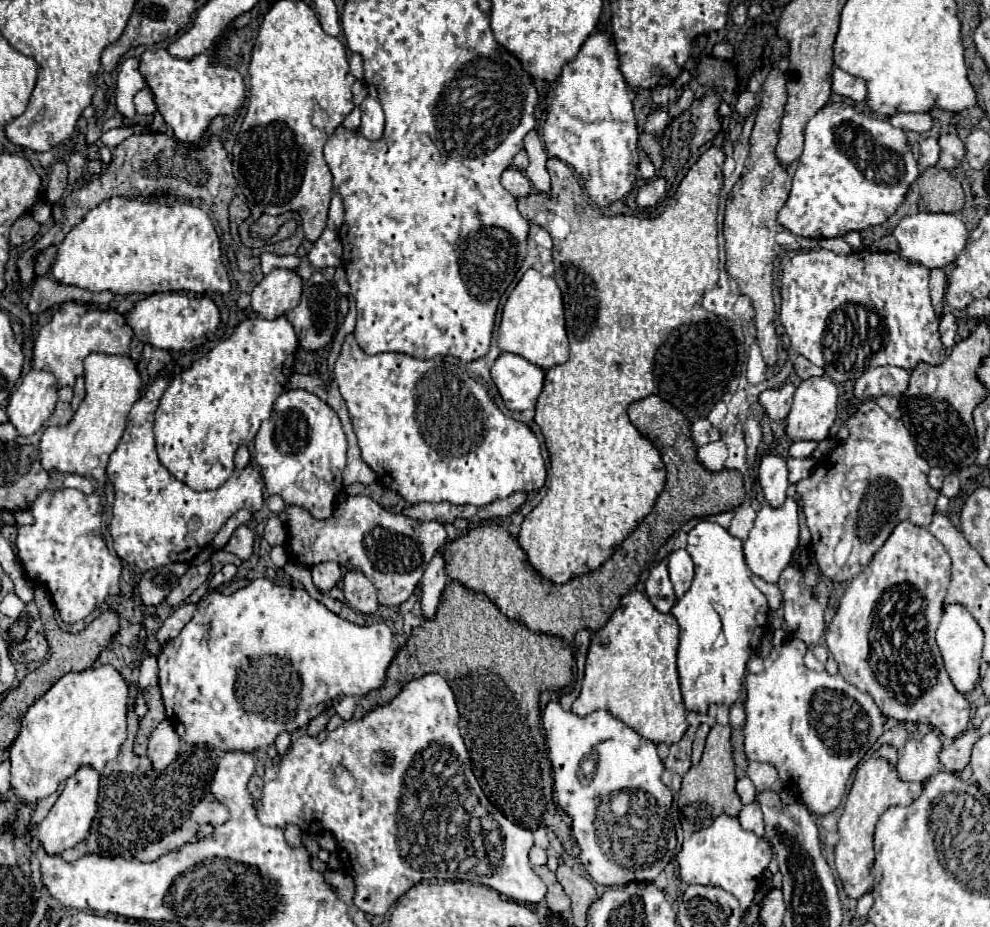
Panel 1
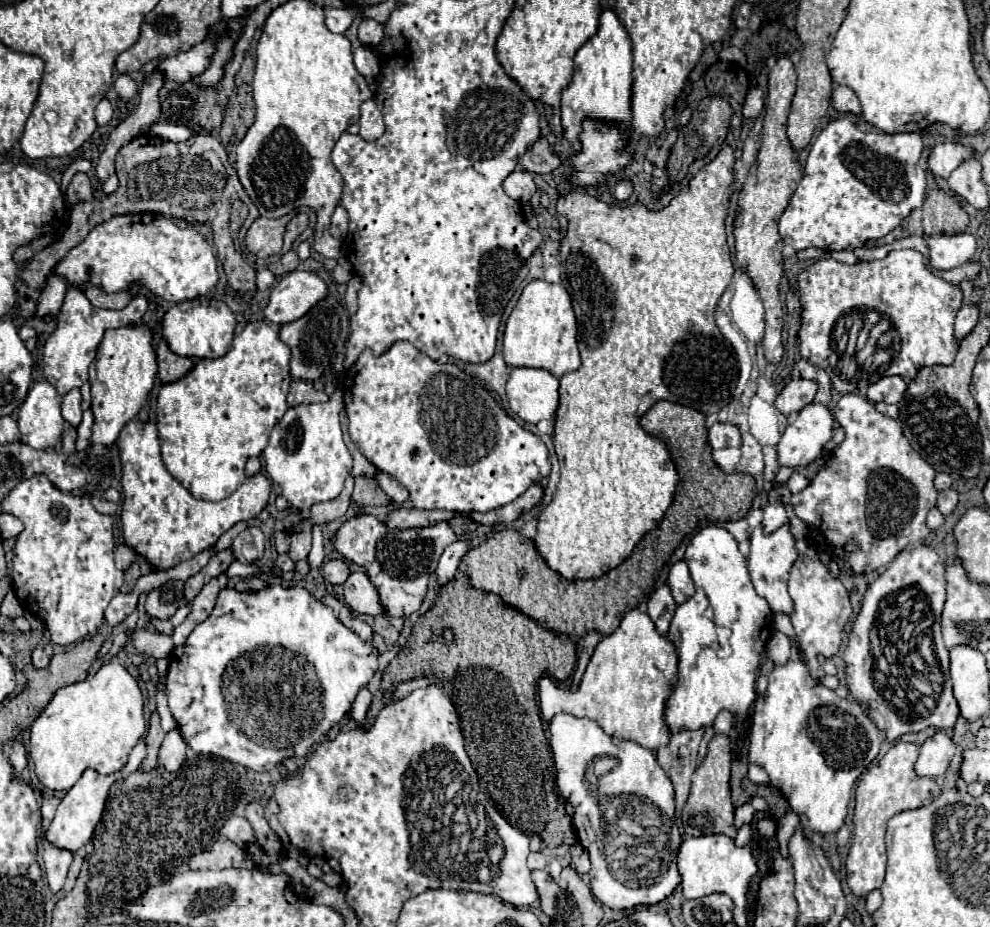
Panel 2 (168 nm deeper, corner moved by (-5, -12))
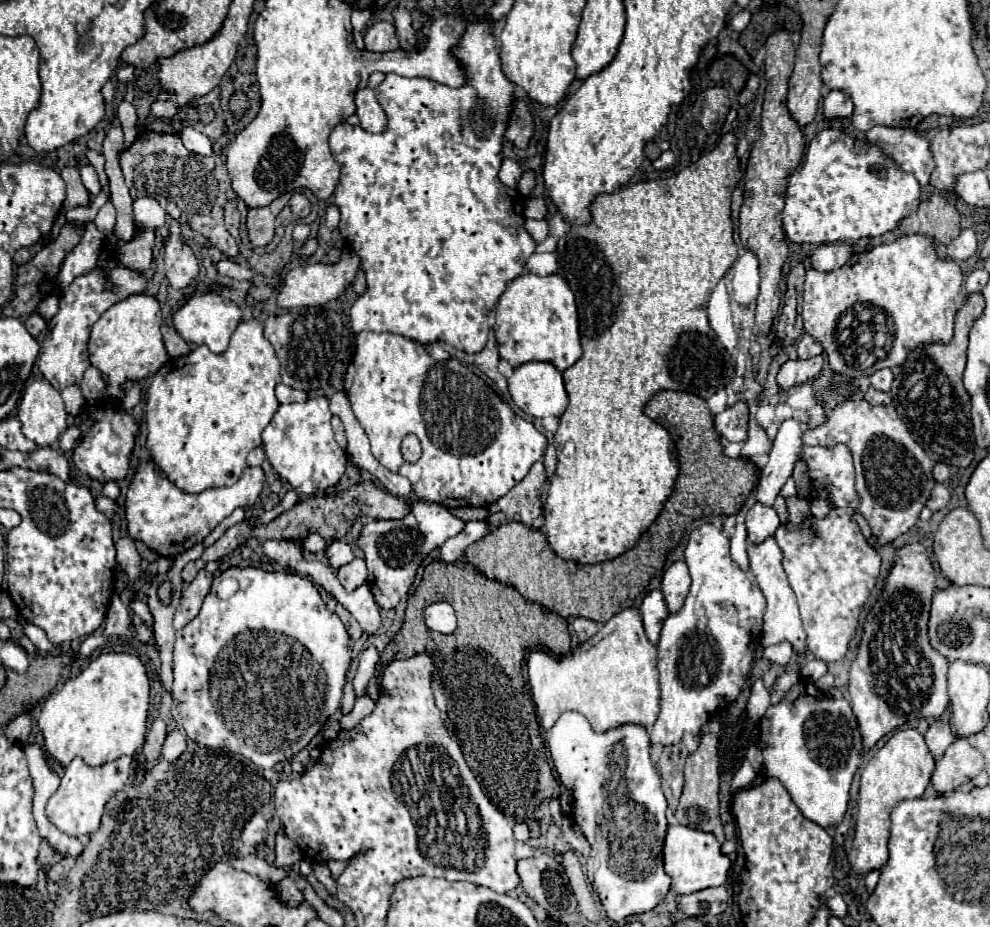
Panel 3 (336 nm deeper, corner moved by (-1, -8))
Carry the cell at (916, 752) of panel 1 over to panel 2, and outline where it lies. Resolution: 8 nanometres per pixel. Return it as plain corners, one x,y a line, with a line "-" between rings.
937,731
919,747
915,773
921,777
933,777
933,779
941,777
949,769
953,755
955,755
953,741
943,731

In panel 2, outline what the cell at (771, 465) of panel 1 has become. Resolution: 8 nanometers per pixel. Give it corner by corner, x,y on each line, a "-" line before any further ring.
775,501
775,505
767,505
763,509
763,529
765,529
765,533
777,531
783,523
787,523
787,513
785,513
785,505
781,501

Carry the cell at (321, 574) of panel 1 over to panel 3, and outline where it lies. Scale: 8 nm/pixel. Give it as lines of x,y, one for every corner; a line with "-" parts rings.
339,539
337,541
331,541
331,545
325,549
325,553
327,553
329,563
331,563
333,569
339,569
341,565
353,561
353,557
355,557
351,545
347,545
345,541
339,541

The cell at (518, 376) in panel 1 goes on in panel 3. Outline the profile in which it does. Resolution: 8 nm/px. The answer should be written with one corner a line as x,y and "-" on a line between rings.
525,363
509,377
509,393
519,409
541,419
545,415
561,417
569,397
561,373
551,363

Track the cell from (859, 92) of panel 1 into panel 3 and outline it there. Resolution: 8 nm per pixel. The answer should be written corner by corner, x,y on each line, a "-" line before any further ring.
829,91
829,95
823,101
825,119
843,119
851,117
851,113
853,113
853,101
841,91

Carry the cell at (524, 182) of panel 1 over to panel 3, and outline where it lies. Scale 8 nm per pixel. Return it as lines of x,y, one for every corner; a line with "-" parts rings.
503,159
503,165
501,165
501,169
499,169
499,179
501,179
507,187
517,187
521,175
523,175
523,171
521,171
521,167
519,167
517,161
513,161
513,159

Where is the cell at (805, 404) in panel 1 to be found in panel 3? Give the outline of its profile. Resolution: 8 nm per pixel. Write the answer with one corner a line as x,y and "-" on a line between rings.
793,419
783,421
779,433
773,441
773,449
769,453
769,461
761,471
761,479
757,483
757,501
763,505
773,505
781,487
793,473
795,461
799,461
801,453
801,425

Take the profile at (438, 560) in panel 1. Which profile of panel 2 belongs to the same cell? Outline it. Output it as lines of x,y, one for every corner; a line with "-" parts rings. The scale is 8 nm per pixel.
461,539
461,541
451,543
451,545
443,551
443,555
441,555
441,559
439,559
439,565
437,565
437,571
435,571
435,573
437,573
437,587
445,587
449,581
455,579
459,561
461,561
461,557
467,553
467,549
469,549
467,541

